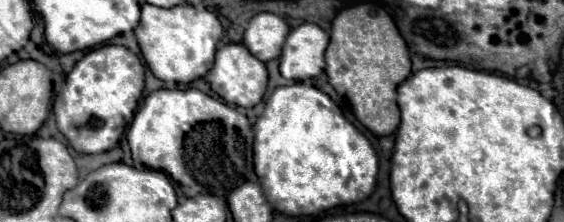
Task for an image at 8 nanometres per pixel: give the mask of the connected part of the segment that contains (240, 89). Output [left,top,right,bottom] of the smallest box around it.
[205,43,267,107]

